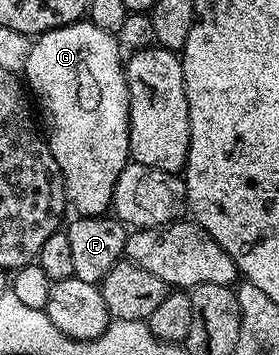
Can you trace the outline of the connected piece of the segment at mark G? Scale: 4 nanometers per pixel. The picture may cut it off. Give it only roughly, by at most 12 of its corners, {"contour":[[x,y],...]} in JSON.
{"contour":[[89,21],[30,44],[69,206],[106,215],[131,162],[117,38]]}

